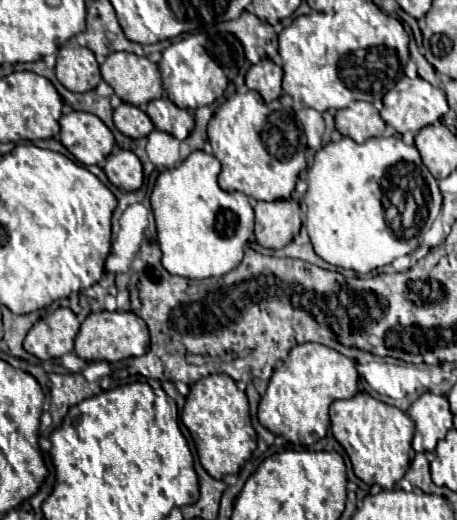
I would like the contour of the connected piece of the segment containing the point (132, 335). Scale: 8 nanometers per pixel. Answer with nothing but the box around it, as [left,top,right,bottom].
[75,311,149,361]

